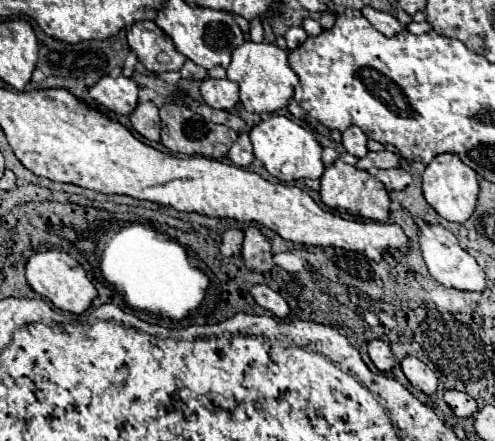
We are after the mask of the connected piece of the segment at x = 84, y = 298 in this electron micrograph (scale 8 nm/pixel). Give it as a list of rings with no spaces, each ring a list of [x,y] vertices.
[[[58,250],[34,254],[26,264],[26,280],[38,294],[48,298],[54,306],[58,306],[64,312],[72,312],[72,314],[86,312],[90,308],[92,300],[98,296],[94,284],[88,280],[86,270],[82,268],[82,264],[76,262],[70,254],[64,254]]]

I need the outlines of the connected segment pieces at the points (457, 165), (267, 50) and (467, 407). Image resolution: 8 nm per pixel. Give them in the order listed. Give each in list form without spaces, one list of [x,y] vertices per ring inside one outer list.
[[[438,154],[424,170],[422,174],[422,188],[424,188],[424,198],[426,202],[446,220],[450,222],[466,222],[474,208],[476,208],[476,198],[478,198],[478,180],[476,172],[470,166],[464,166],[456,154]]]
[[[244,42],[240,48],[236,48],[228,66],[228,80],[240,86],[240,102],[248,112],[256,114],[272,114],[284,110],[288,100],[294,96],[294,86],[298,82],[296,74],[288,66],[288,50],[266,42]]]
[[[446,390],[444,400],[458,418],[468,418],[478,410],[476,400],[470,394],[464,394],[464,392],[458,392],[458,390]]]

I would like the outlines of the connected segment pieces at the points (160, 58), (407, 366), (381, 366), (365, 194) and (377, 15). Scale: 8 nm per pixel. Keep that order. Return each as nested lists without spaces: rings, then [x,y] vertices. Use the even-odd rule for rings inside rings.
[[[152,20],[136,22],[128,32],[128,44],[144,68],[154,74],[182,70],[182,64],[186,62],[174,48],[172,38],[168,38],[168,34],[164,34]]]
[[[406,356],[402,360],[402,372],[406,374],[406,378],[410,380],[410,384],[418,390],[422,390],[424,394],[434,394],[438,388],[438,380],[432,374],[432,370],[418,358],[414,356]]]
[[[372,340],[368,344],[368,354],[370,354],[370,360],[372,364],[380,370],[380,372],[390,372],[392,366],[394,366],[394,356],[392,356],[392,350],[388,344],[384,344],[382,340]]]
[[[336,160],[330,168],[326,168],[324,176],[320,178],[322,188],[320,188],[320,198],[328,208],[334,210],[344,210],[352,216],[376,220],[376,222],[388,222],[388,212],[390,212],[390,196],[386,188],[368,172],[358,170],[356,166],[350,166],[342,160]]]
[[[364,6],[364,8],[362,8],[362,16],[364,16],[378,32],[382,32],[384,36],[396,36],[396,34],[400,34],[400,32],[404,30],[404,28],[400,26],[400,22],[398,22],[392,14],[374,10],[374,8],[370,8],[370,6]]]

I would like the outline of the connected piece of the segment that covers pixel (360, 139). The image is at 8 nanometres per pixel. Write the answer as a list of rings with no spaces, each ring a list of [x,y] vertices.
[[[350,126],[346,132],[342,132],[342,146],[352,156],[364,158],[364,154],[368,154],[366,144],[368,144],[368,138],[358,126]]]

